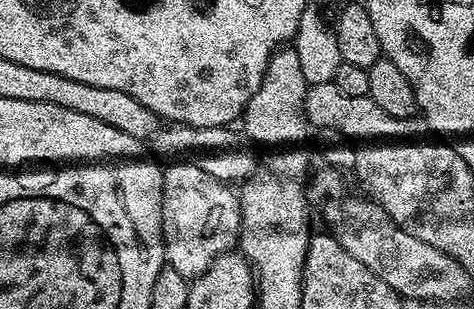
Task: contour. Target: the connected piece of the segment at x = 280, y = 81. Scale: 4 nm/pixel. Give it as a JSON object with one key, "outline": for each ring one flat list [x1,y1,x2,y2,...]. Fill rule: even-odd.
{"outline":[[285,45,275,51,266,65,262,85,244,106,242,124,244,131,260,147,284,147,287,143,300,143,310,132,310,124,304,115,304,102,309,84,302,77,302,64,298,62,295,46]]}

